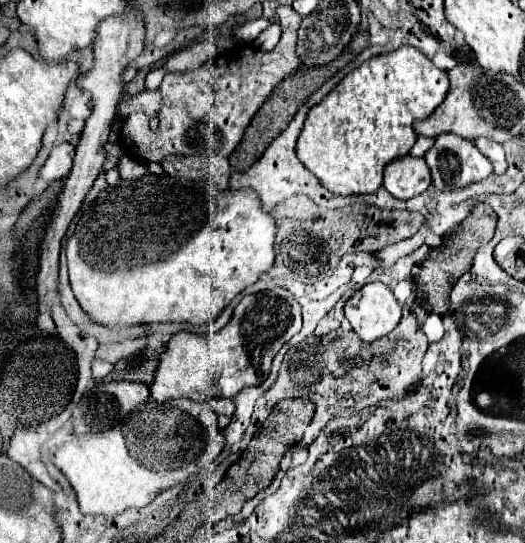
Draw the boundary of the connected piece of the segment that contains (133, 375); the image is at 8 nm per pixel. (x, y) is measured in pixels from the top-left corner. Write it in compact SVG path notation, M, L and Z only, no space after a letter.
M143 349L141 353L119 361L103 381L121 379L121 381L141 381L151 385L153 375L157 371L157 363L159 363L159 353L153 349Z

